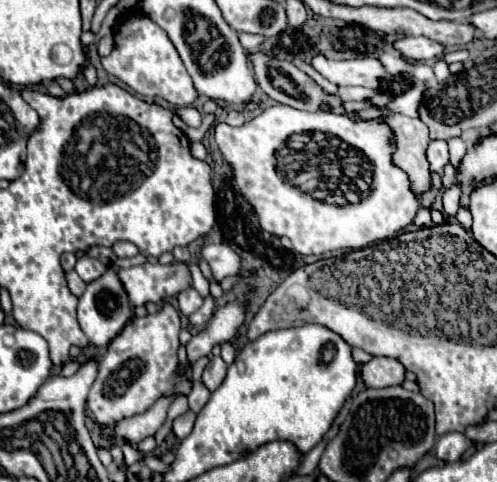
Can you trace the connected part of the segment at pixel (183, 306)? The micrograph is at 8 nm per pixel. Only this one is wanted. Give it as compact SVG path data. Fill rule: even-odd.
M187 288L187 290L179 292L177 302L179 302L179 314L189 316L189 314L193 314L203 304L203 298L197 294L195 288Z

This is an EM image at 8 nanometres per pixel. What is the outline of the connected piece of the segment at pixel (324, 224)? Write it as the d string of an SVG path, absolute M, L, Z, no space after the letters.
M275 104L239 128L225 122L215 124L215 142L233 168L235 186L251 202L265 232L287 236L293 243L293 251L298 254L321 256L337 252L338 256L381 240L391 240L413 222L419 210L419 198L409 190L407 174L391 162L395 146L389 126L379 122L379 118L385 116L383 110L361 110L359 114L363 122L353 122L349 116L337 116L331 112L311 114L299 110L299 114L295 114L301 116L299 132L297 126L289 132L291 110L295 108Z

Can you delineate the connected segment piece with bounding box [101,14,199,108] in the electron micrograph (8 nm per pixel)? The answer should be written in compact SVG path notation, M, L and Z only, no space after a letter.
M127 14L115 28L113 40L117 40L117 44L109 56L101 58L101 64L111 76L127 84L133 92L145 98L161 98L179 108L191 106L197 100L199 94L195 92L191 76L187 76L175 46L171 44L167 32L163 32L151 18L143 14Z

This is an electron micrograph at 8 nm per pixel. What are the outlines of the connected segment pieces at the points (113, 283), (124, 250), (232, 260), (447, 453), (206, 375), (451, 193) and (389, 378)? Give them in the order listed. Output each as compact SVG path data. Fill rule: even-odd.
M107 266L107 272L103 276L99 276L99 280L93 280L87 284L87 290L83 292L83 296L79 298L79 306L77 306L77 320L81 330L87 334L89 342L95 346L107 346L121 330L123 326L133 318L131 312L131 304L127 298L127 292L115 272L113 266Z
M115 242L115 244L113 244L113 252L115 252L119 258L131 258L131 256L135 256L139 250L137 250L135 244L131 244L131 242Z
M203 244L201 246L201 256L211 266L213 278L217 282L221 282L227 276L237 274L239 264L241 264L239 256L227 244Z
M461 432L443 434L435 444L435 456L445 462L455 462L463 456L463 452L471 446L471 440Z
M213 356L211 362L207 364L205 372L203 372L203 384L213 392L225 378L225 372L227 372L227 364L223 362L221 356Z
M457 184L457 186L453 186L451 190L447 190L445 194L443 194L443 206L445 206L445 214L447 216L455 216L455 212L457 212L457 208L459 208L459 196L461 196L461 186Z
M373 356L369 362L361 364L359 374L369 388L399 386L405 378L405 370L401 362L387 356Z

